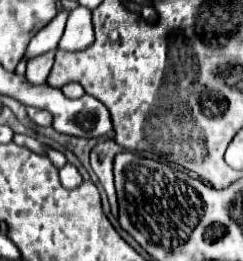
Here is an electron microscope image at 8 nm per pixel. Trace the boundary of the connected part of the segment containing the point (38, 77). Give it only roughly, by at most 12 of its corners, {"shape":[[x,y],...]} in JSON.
{"shape":[[54,51],[30,59],[26,81],[44,83],[54,61]]}

